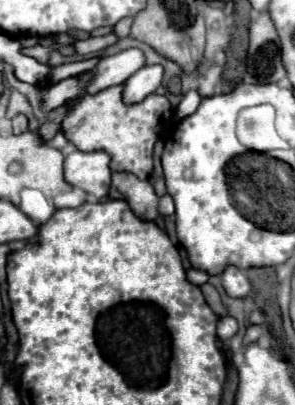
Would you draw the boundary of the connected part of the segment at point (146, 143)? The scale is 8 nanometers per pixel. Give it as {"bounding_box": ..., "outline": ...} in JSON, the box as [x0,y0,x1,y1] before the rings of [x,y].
{"bounding_box":[41,74,173,180],"outline":[[[89,74],[67,78],[51,88],[45,88],[41,92],[45,110],[57,108],[57,104],[61,104],[61,100],[73,100],[73,96],[77,96],[77,108],[73,108],[73,112],[69,112],[69,116],[65,118],[65,124],[63,124],[63,134],[67,136],[67,140],[83,152],[103,150],[111,156],[111,170],[133,172],[139,180],[147,180],[149,174],[153,172],[153,158],[151,158],[153,144],[157,142],[161,126],[165,126],[173,116],[173,108],[171,108],[169,100],[165,96],[153,94],[153,96],[147,96],[139,104],[127,106],[121,100],[123,86],[113,86],[113,88],[107,88],[105,92],[85,96],[85,92],[81,92],[85,80],[89,80]]]}

